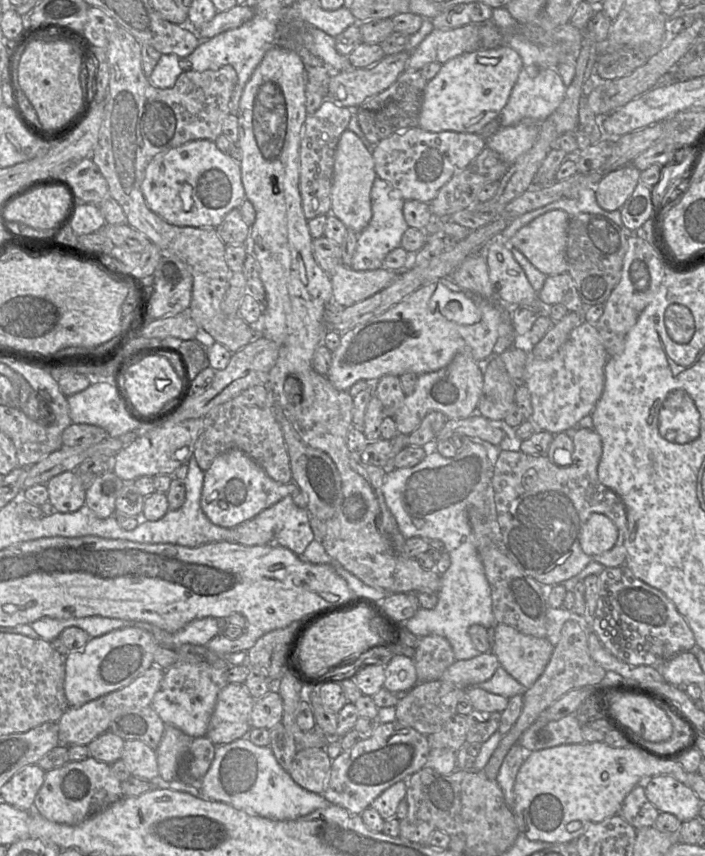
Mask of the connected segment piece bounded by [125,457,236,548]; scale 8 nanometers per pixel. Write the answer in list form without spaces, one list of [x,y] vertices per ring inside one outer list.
[[[194,457],[188,463],[188,474],[185,481],[186,496],[183,505],[177,510],[168,510],[164,517],[157,521],[141,520],[132,531],[126,531],[127,541],[149,544],[174,544],[195,548],[204,544],[236,540],[236,528],[223,528],[214,525],[203,513],[200,499],[203,488],[204,473],[198,466]]]

